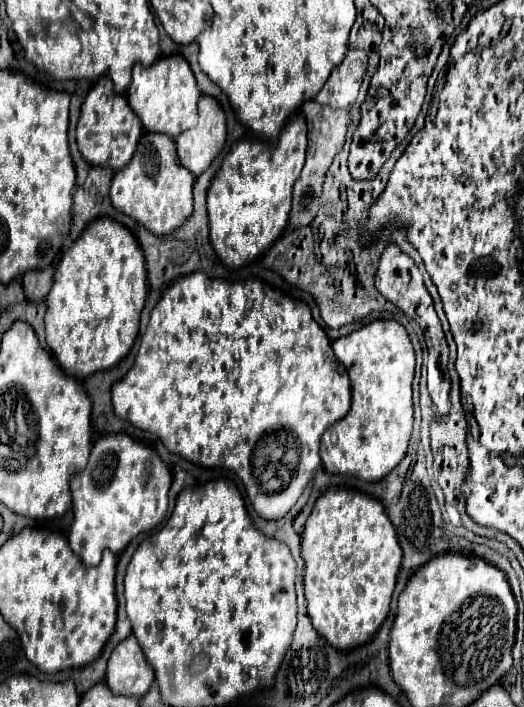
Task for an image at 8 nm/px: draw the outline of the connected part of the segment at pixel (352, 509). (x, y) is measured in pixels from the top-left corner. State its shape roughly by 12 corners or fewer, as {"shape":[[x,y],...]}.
{"shape":[[324,492],[304,526],[308,616],[338,650],[388,616],[384,504]]}

